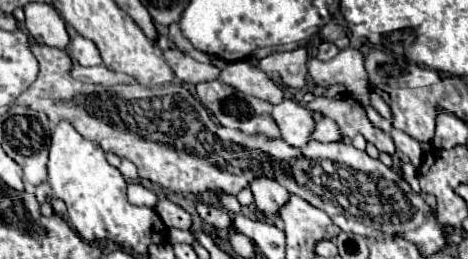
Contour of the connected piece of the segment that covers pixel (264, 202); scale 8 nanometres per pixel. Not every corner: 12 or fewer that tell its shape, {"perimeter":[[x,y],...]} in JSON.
{"perimeter":[[255,178],[251,192],[267,216],[279,214],[289,192],[271,178]]}

